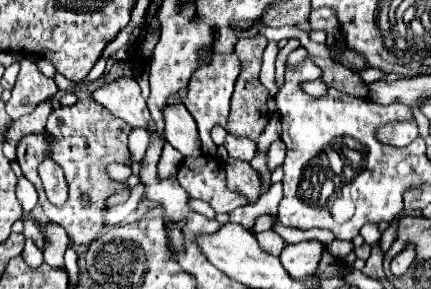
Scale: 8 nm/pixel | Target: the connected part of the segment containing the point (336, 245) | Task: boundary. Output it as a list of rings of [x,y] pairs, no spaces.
[[[334,240],[334,242],[328,246],[328,254],[334,256],[336,260],[342,260],[342,258],[348,256],[352,250],[354,250],[352,242],[346,242],[346,240]]]

